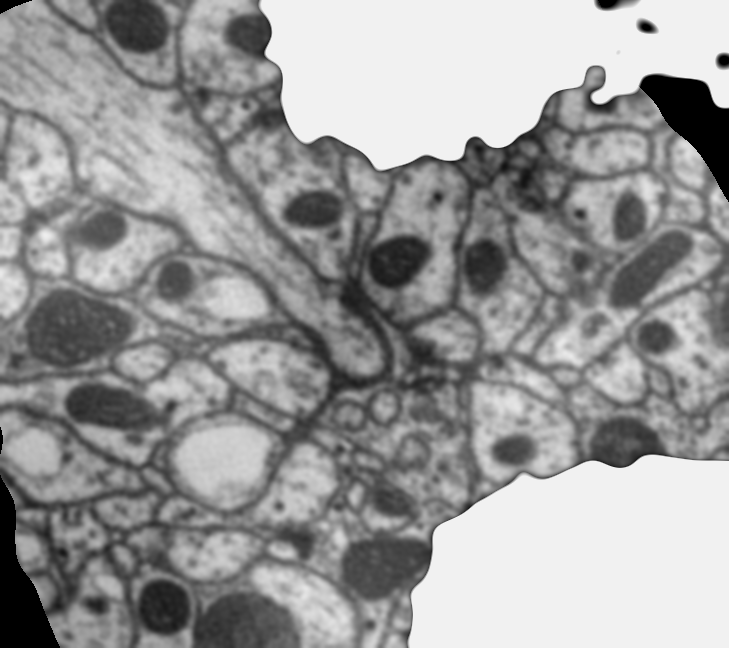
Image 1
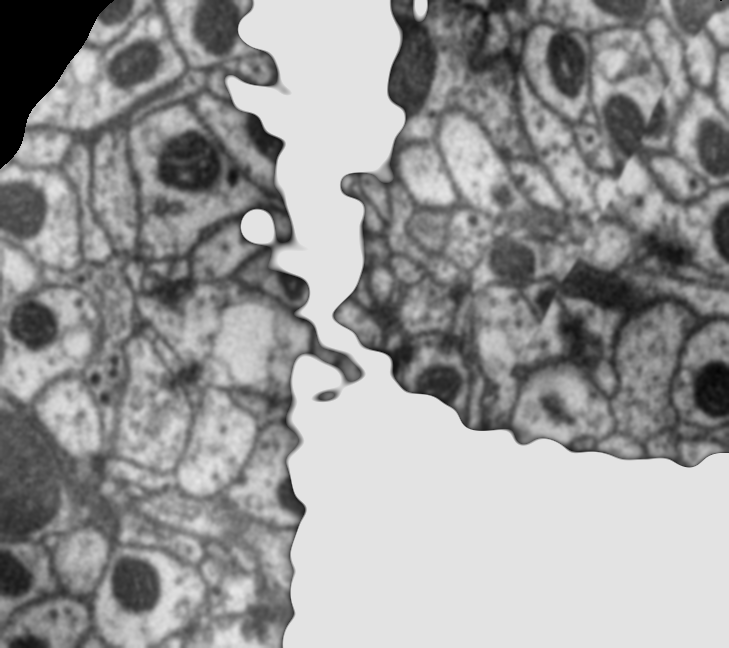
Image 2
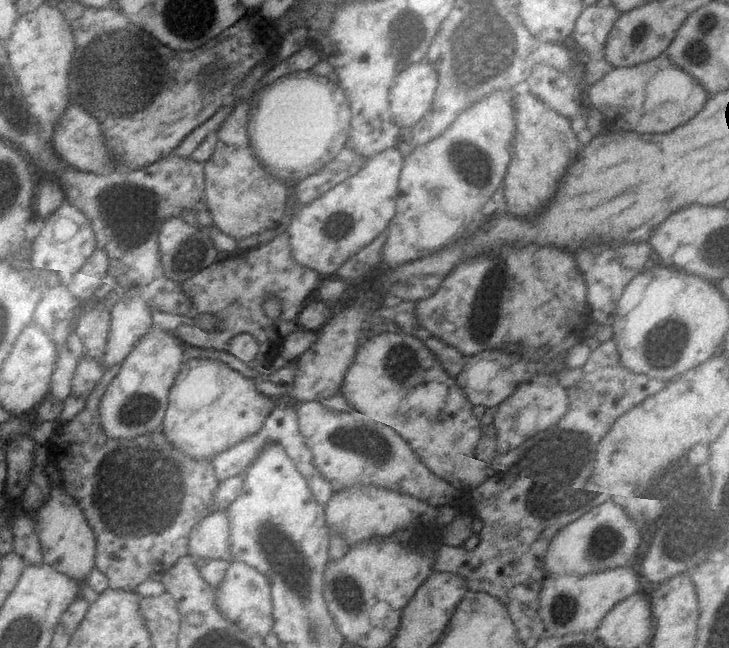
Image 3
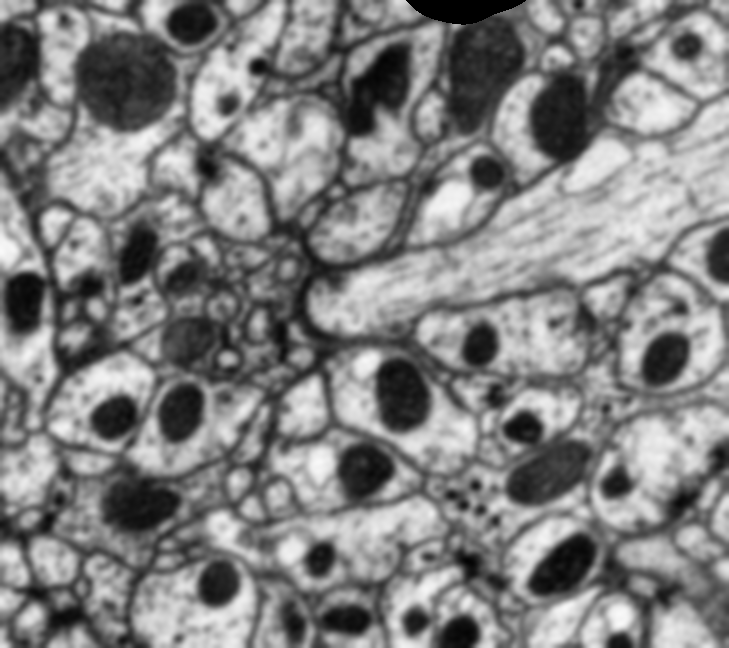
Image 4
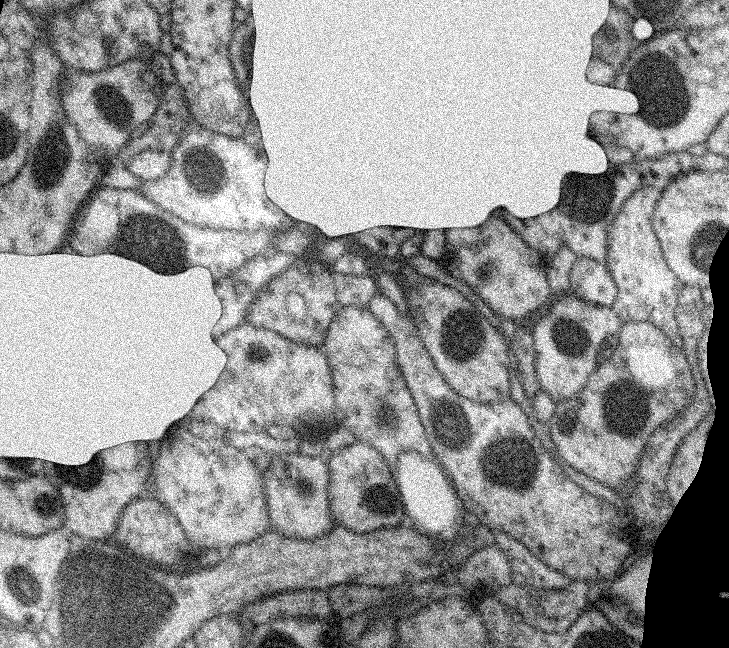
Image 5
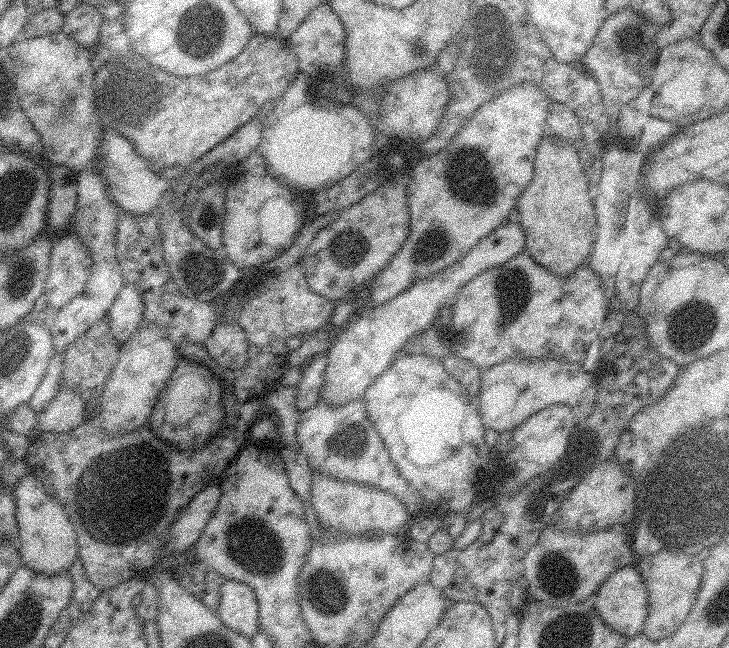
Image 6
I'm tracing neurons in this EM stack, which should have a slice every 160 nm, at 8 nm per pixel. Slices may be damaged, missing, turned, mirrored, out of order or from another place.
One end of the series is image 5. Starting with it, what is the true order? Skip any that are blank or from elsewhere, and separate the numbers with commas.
5, 2, 6, 3, 1, 4

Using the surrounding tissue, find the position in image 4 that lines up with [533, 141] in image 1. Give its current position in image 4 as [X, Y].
[454, 556]

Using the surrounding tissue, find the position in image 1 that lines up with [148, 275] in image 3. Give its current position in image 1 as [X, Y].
[414, 525]

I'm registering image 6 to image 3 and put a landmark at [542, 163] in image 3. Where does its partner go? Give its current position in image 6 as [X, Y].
[551, 186]

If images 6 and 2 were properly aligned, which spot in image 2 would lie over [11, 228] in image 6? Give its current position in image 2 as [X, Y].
[680, 113]

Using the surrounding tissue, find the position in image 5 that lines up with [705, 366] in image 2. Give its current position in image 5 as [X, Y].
[686, 226]

